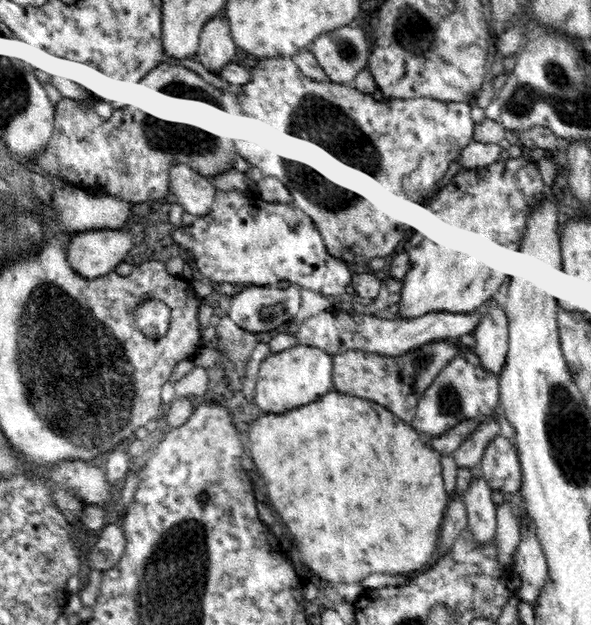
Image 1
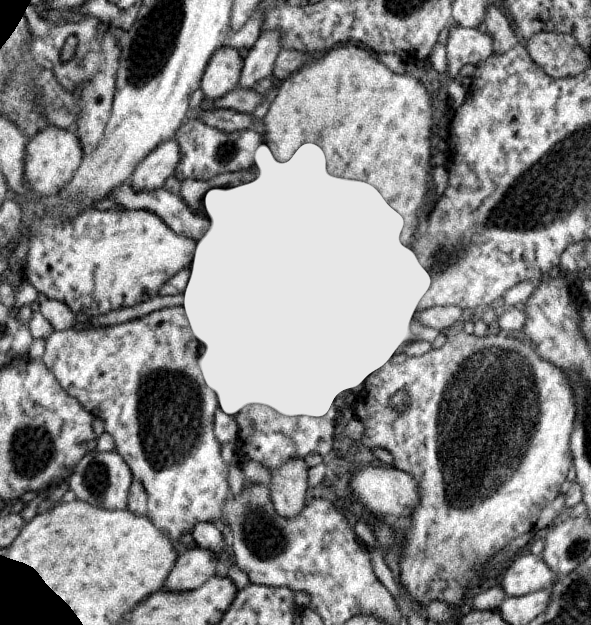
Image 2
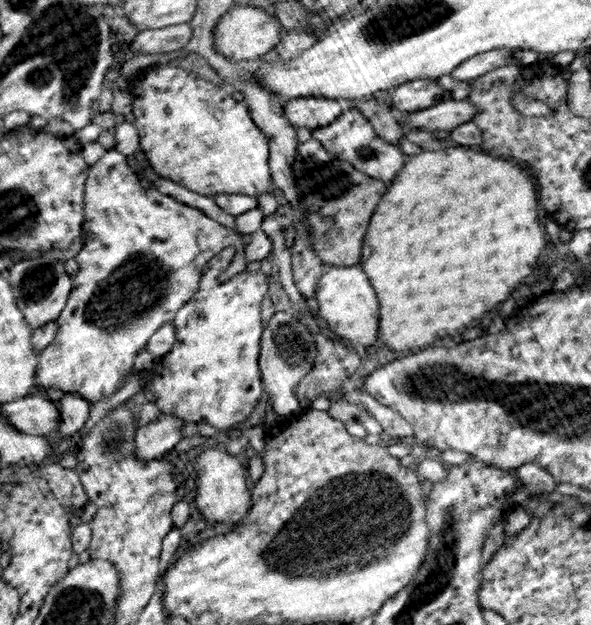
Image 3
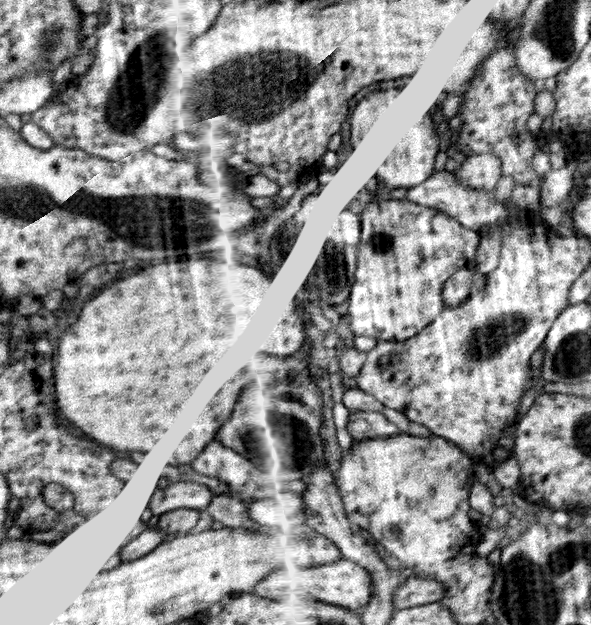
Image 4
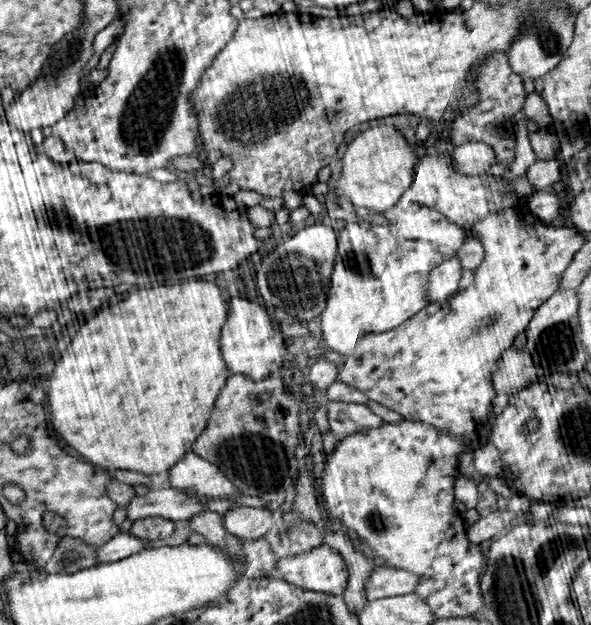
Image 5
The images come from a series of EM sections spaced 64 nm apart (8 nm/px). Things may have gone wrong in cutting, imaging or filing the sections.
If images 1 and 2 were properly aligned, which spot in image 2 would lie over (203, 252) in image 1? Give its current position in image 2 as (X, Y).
(319, 423)

